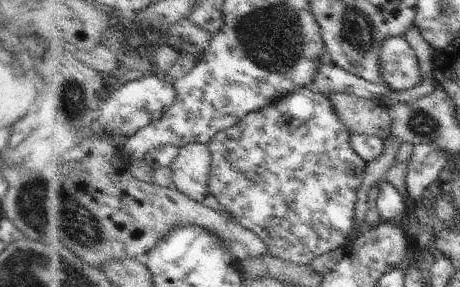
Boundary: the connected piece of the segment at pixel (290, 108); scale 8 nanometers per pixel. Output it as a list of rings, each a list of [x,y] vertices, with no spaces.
[[[299,86],[291,94],[277,100],[275,104],[271,104],[271,106],[263,108],[263,110],[251,112],[251,115],[241,120],[240,124],[235,124],[232,128],[217,134],[216,140],[213,140],[210,145],[214,158],[210,190],[224,210],[233,214],[244,228],[259,234],[267,242],[273,256],[295,263],[311,265],[323,254],[333,252],[338,248],[345,248],[350,243],[355,224],[357,224],[357,204],[360,200],[360,191],[365,182],[365,174],[368,172],[369,163],[365,161],[365,158],[357,154],[351,140],[353,140],[353,133],[340,118],[335,102],[331,100],[331,97],[321,92],[314,92],[306,86]]]

